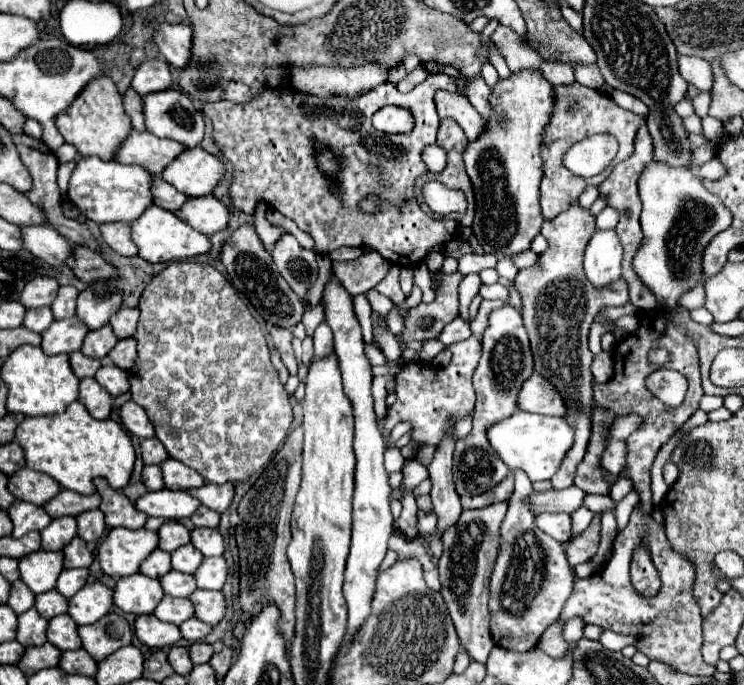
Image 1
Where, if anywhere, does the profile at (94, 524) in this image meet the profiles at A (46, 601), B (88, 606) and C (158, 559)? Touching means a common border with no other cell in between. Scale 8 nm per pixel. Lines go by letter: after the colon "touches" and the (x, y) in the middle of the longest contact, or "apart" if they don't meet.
A: apart
B: apart
C: apart

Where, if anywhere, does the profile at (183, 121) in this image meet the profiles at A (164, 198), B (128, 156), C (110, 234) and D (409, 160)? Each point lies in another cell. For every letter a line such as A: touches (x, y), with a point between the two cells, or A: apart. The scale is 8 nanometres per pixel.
A: apart
B: touches (167, 138)
C: apart
D: touches (200, 110)

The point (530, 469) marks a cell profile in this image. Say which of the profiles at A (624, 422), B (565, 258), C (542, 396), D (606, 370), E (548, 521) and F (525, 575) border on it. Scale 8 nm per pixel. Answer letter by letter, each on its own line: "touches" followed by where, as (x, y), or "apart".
A: apart
B: touches (569, 449)
C: touches (542, 414)
D: apart
E: apart
F: touches (524, 473)

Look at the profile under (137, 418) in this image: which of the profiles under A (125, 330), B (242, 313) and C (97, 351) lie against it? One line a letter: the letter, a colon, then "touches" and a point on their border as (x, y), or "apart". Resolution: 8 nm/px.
A: apart
B: touches (146, 415)
C: apart

